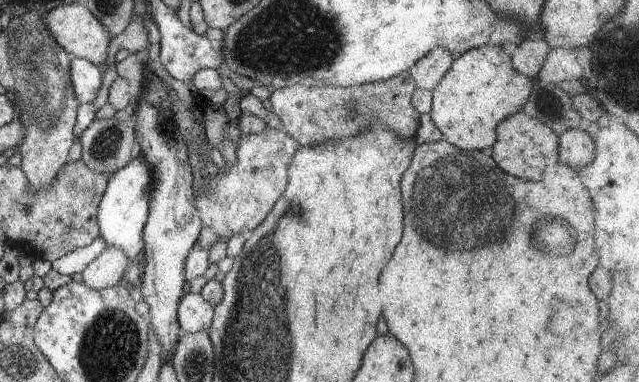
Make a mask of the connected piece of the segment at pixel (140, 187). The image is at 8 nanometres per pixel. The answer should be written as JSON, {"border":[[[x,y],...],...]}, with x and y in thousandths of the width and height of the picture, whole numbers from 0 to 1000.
{"border":[[[218,406],[205,427],[174,458],[153,537],[155,620],[163,626],[169,644],[189,652],[203,681],[218,668],[218,657],[225,647],[222,605],[232,571],[238,495],[238,445]]]}

